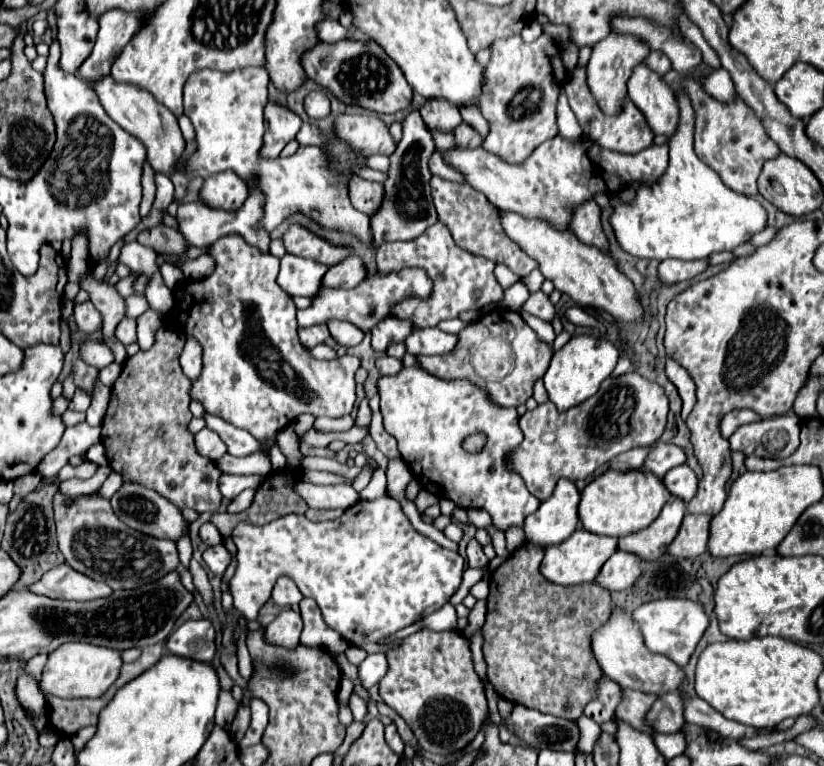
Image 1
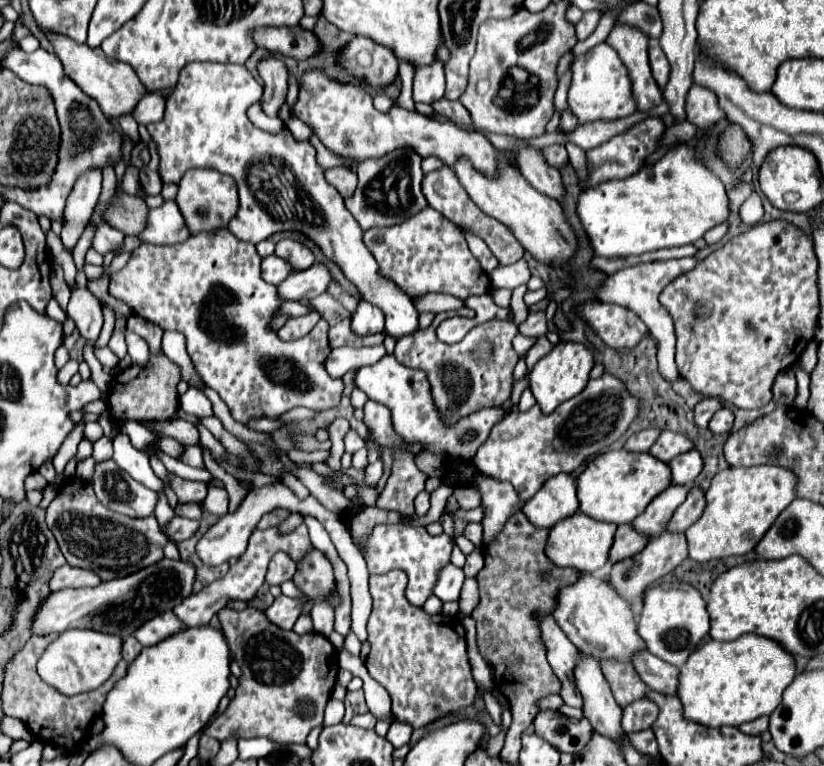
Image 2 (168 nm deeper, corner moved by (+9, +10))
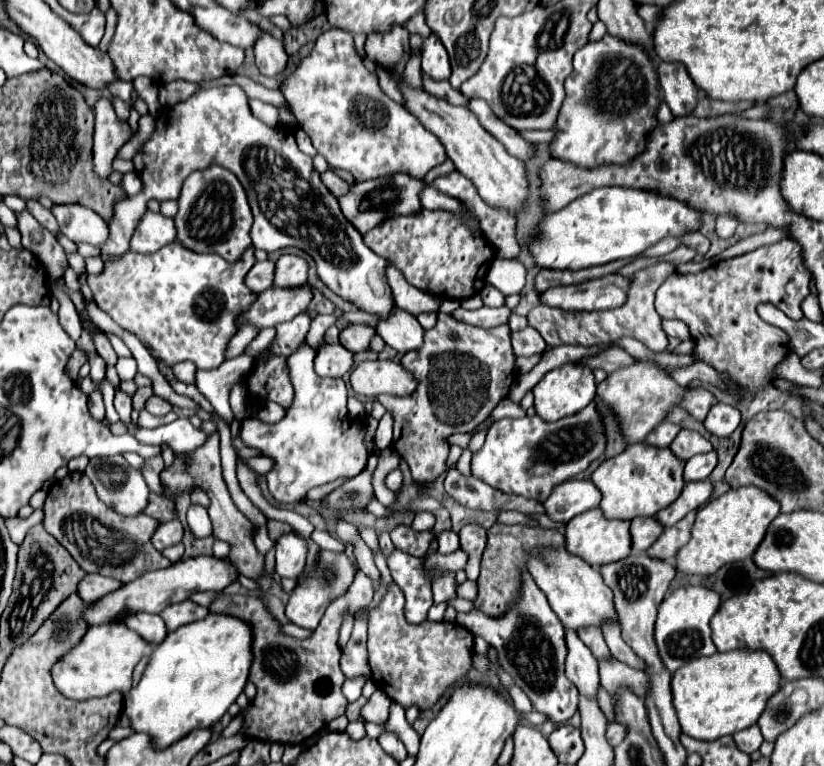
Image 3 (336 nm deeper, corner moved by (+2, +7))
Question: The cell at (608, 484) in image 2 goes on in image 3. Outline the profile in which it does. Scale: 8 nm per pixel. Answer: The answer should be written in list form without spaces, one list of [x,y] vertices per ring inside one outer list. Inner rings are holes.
[[[647,443],[629,445],[623,453],[603,461],[591,481],[601,489],[601,511],[607,519],[635,519],[635,517],[653,517],[667,505],[671,505],[685,481],[683,481],[685,461],[675,457],[669,447],[651,447]]]

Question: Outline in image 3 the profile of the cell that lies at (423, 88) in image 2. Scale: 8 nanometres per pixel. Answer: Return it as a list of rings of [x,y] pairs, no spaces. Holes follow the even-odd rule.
[[[431,33],[431,37],[427,37],[427,41],[423,41],[423,71],[441,81],[441,79],[449,79],[451,75],[451,67],[449,67],[449,55],[443,47],[443,43],[439,43],[439,37],[435,33]]]

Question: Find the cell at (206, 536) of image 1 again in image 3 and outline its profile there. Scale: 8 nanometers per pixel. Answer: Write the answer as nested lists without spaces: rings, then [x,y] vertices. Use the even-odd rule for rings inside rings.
[[[173,519],[173,521],[161,523],[161,525],[157,527],[155,535],[151,537],[151,543],[155,545],[157,551],[163,551],[165,547],[179,543],[181,539],[183,539],[183,527],[181,527],[181,523],[179,523],[177,519]]]

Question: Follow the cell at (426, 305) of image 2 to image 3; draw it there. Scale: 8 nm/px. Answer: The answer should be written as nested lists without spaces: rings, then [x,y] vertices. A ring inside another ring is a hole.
[[[389,261],[385,265],[385,275],[387,275],[387,283],[391,287],[393,301],[397,307],[405,309],[411,315],[417,315],[421,311],[437,311],[439,309],[437,297],[431,297],[427,293],[419,293],[417,287],[407,283],[403,279],[403,273],[399,273],[399,269],[395,269],[395,265],[391,265]]]

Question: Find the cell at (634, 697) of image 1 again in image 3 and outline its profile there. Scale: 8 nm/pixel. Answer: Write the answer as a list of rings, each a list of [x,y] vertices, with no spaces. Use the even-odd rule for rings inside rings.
[[[583,627],[583,629],[579,629],[577,633],[579,633],[581,641],[591,649],[591,653],[593,653],[597,659],[603,659],[603,657],[609,657],[609,655],[611,655],[611,653],[609,653],[609,647],[607,647],[607,643],[605,643],[605,639],[603,639],[601,629],[597,629],[597,627]]]

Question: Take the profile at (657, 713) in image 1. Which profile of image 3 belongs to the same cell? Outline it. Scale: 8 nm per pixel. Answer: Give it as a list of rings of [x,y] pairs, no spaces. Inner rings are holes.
[[[609,723],[607,725],[607,741],[611,743],[611,747],[619,745],[623,741],[623,737],[625,737],[625,727],[623,725],[619,725],[619,723]]]

